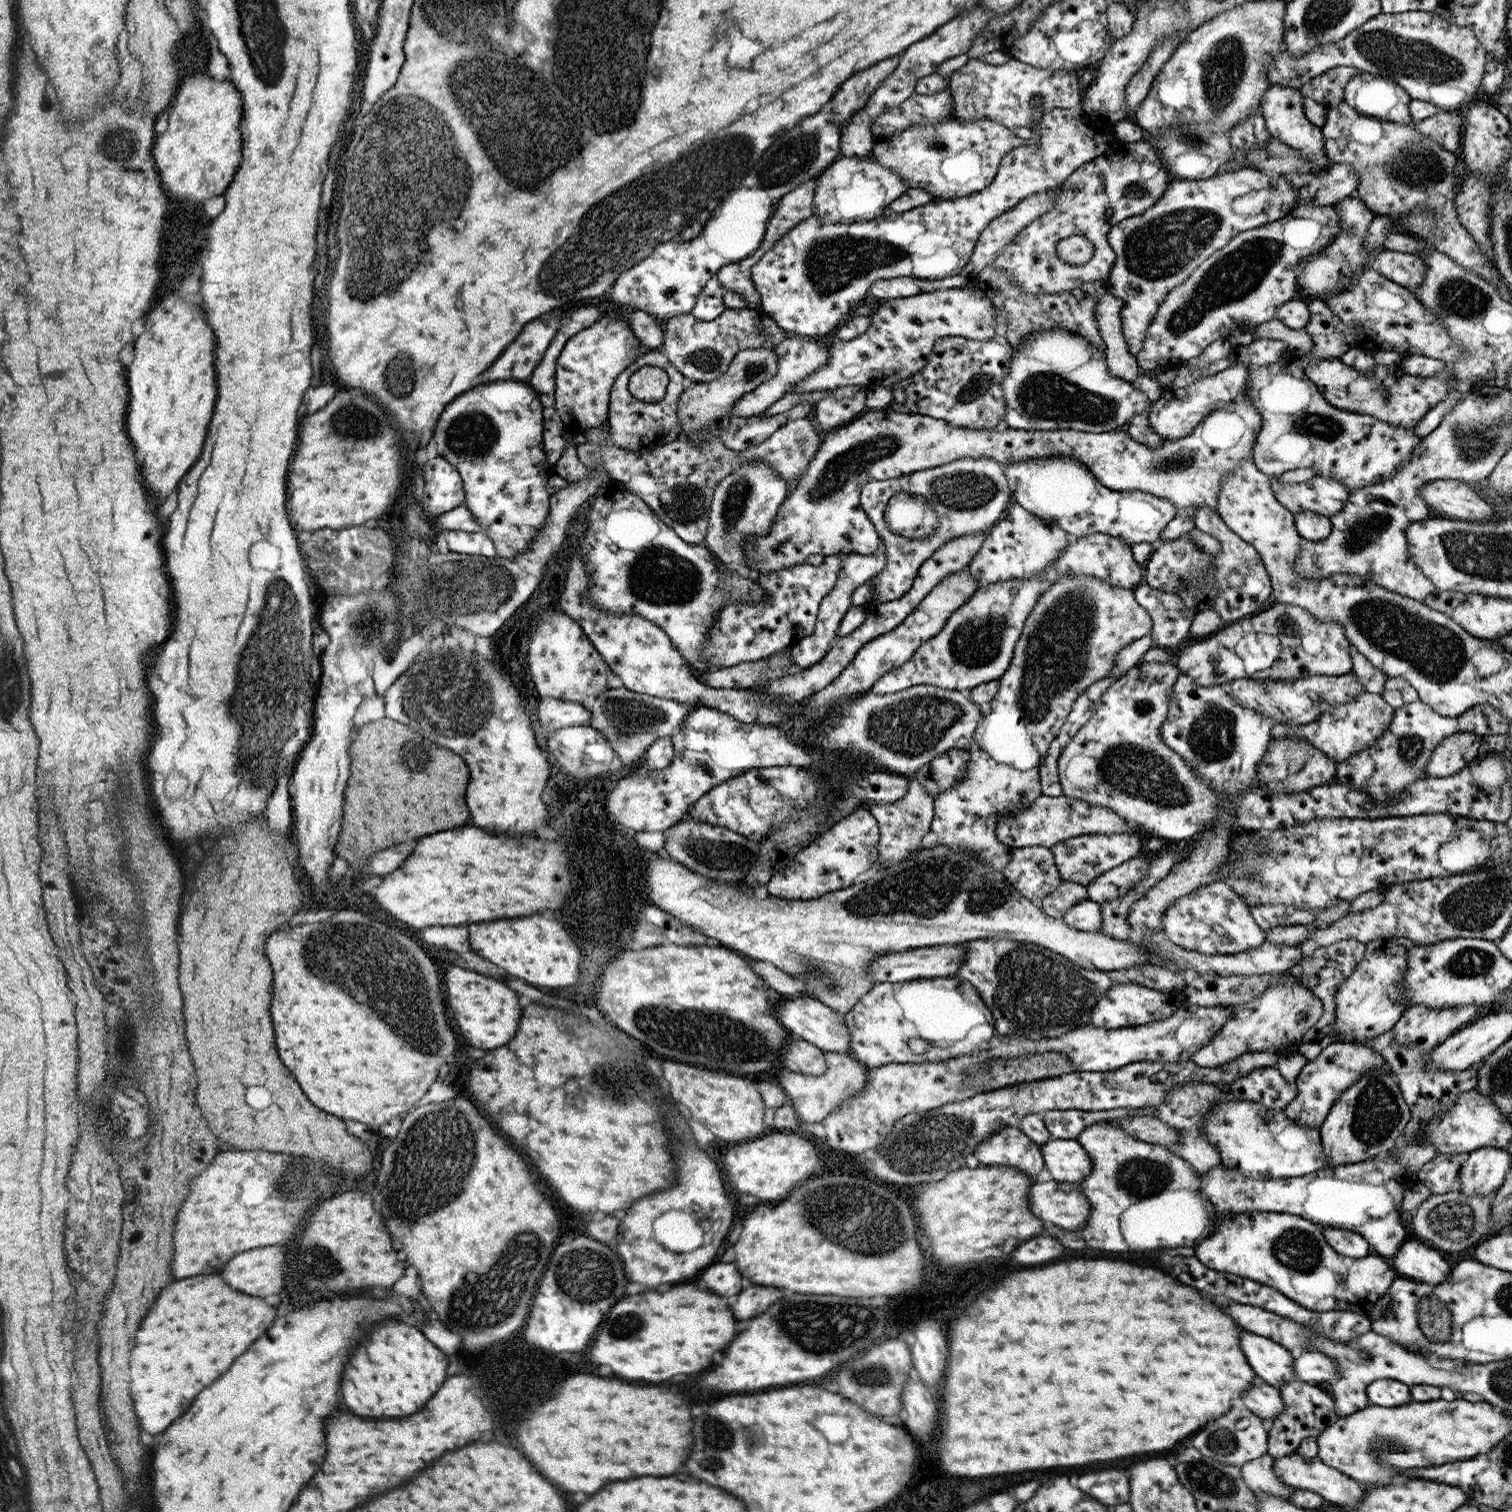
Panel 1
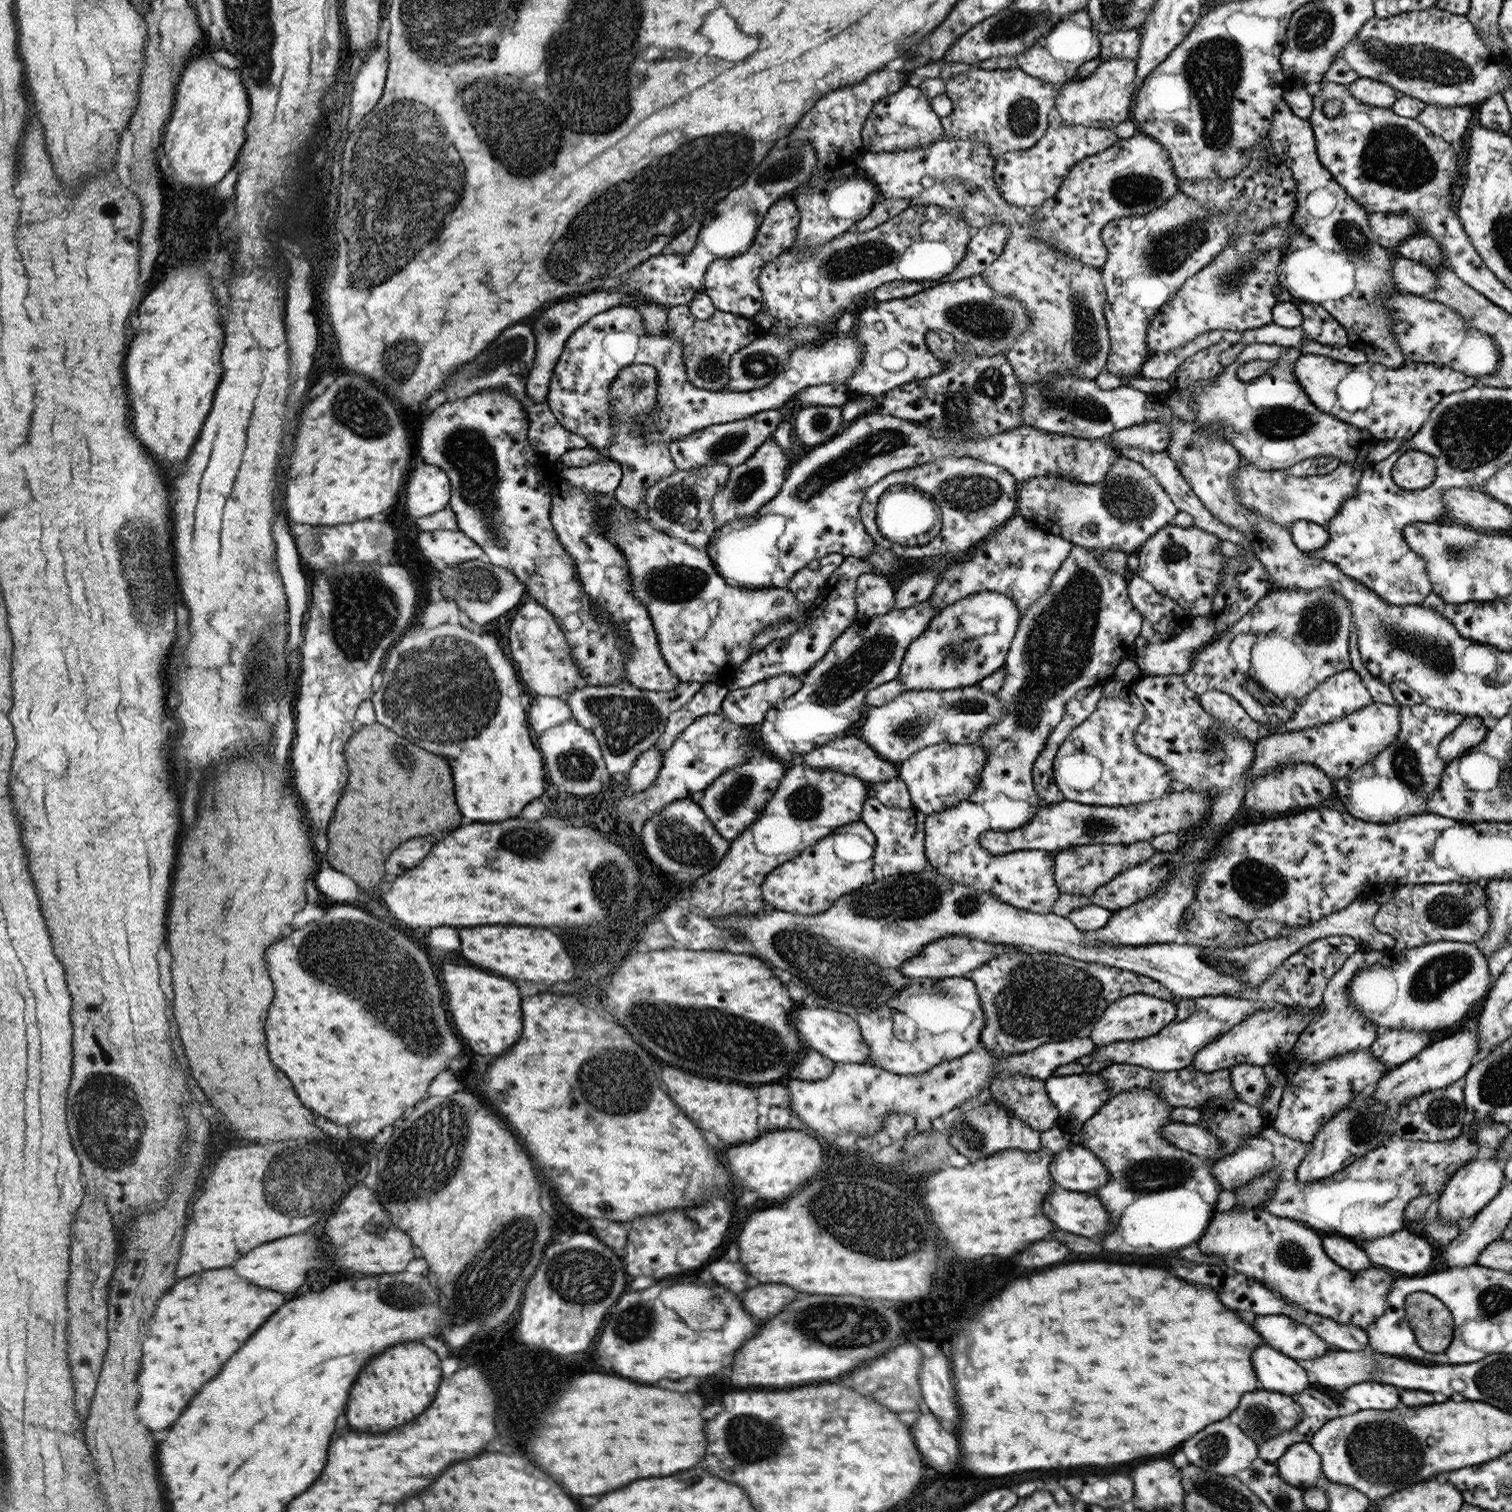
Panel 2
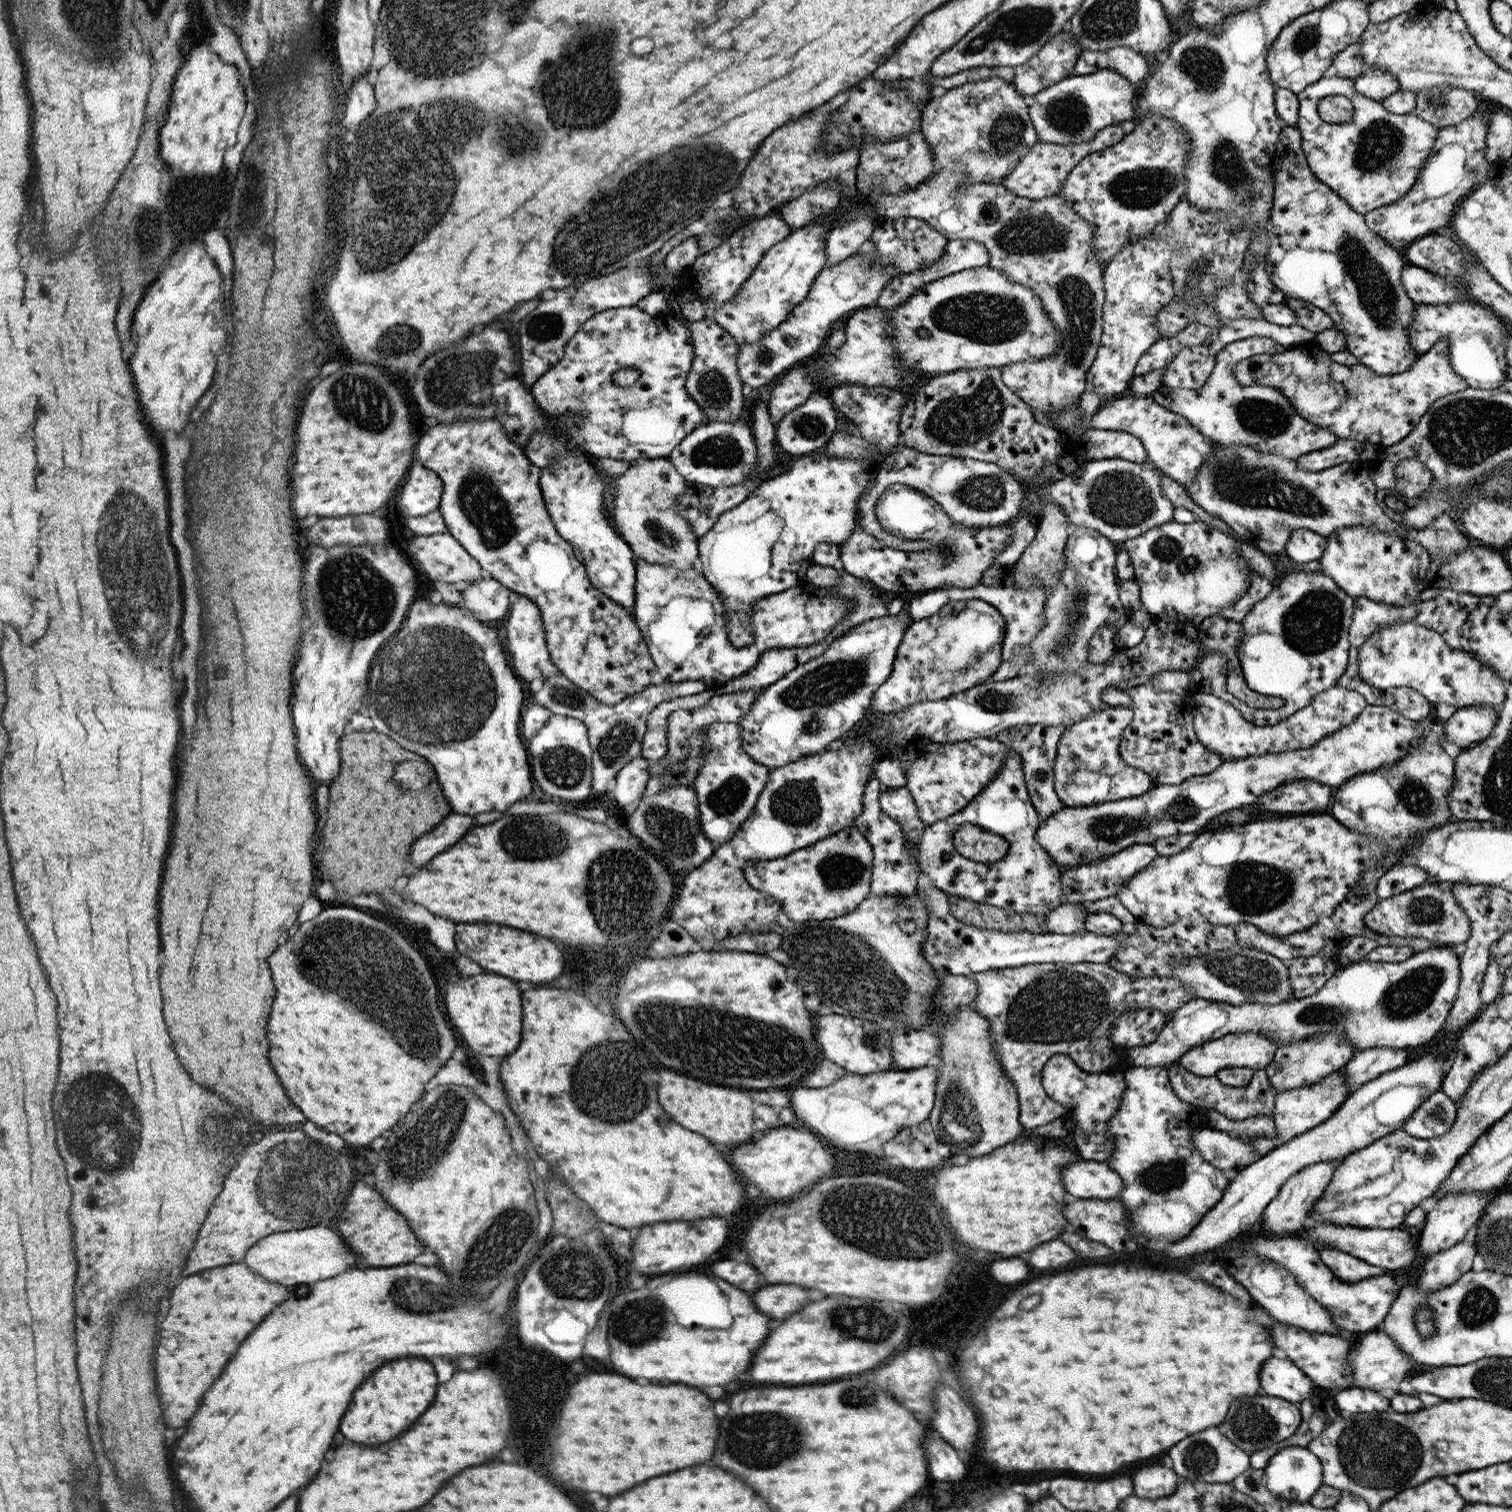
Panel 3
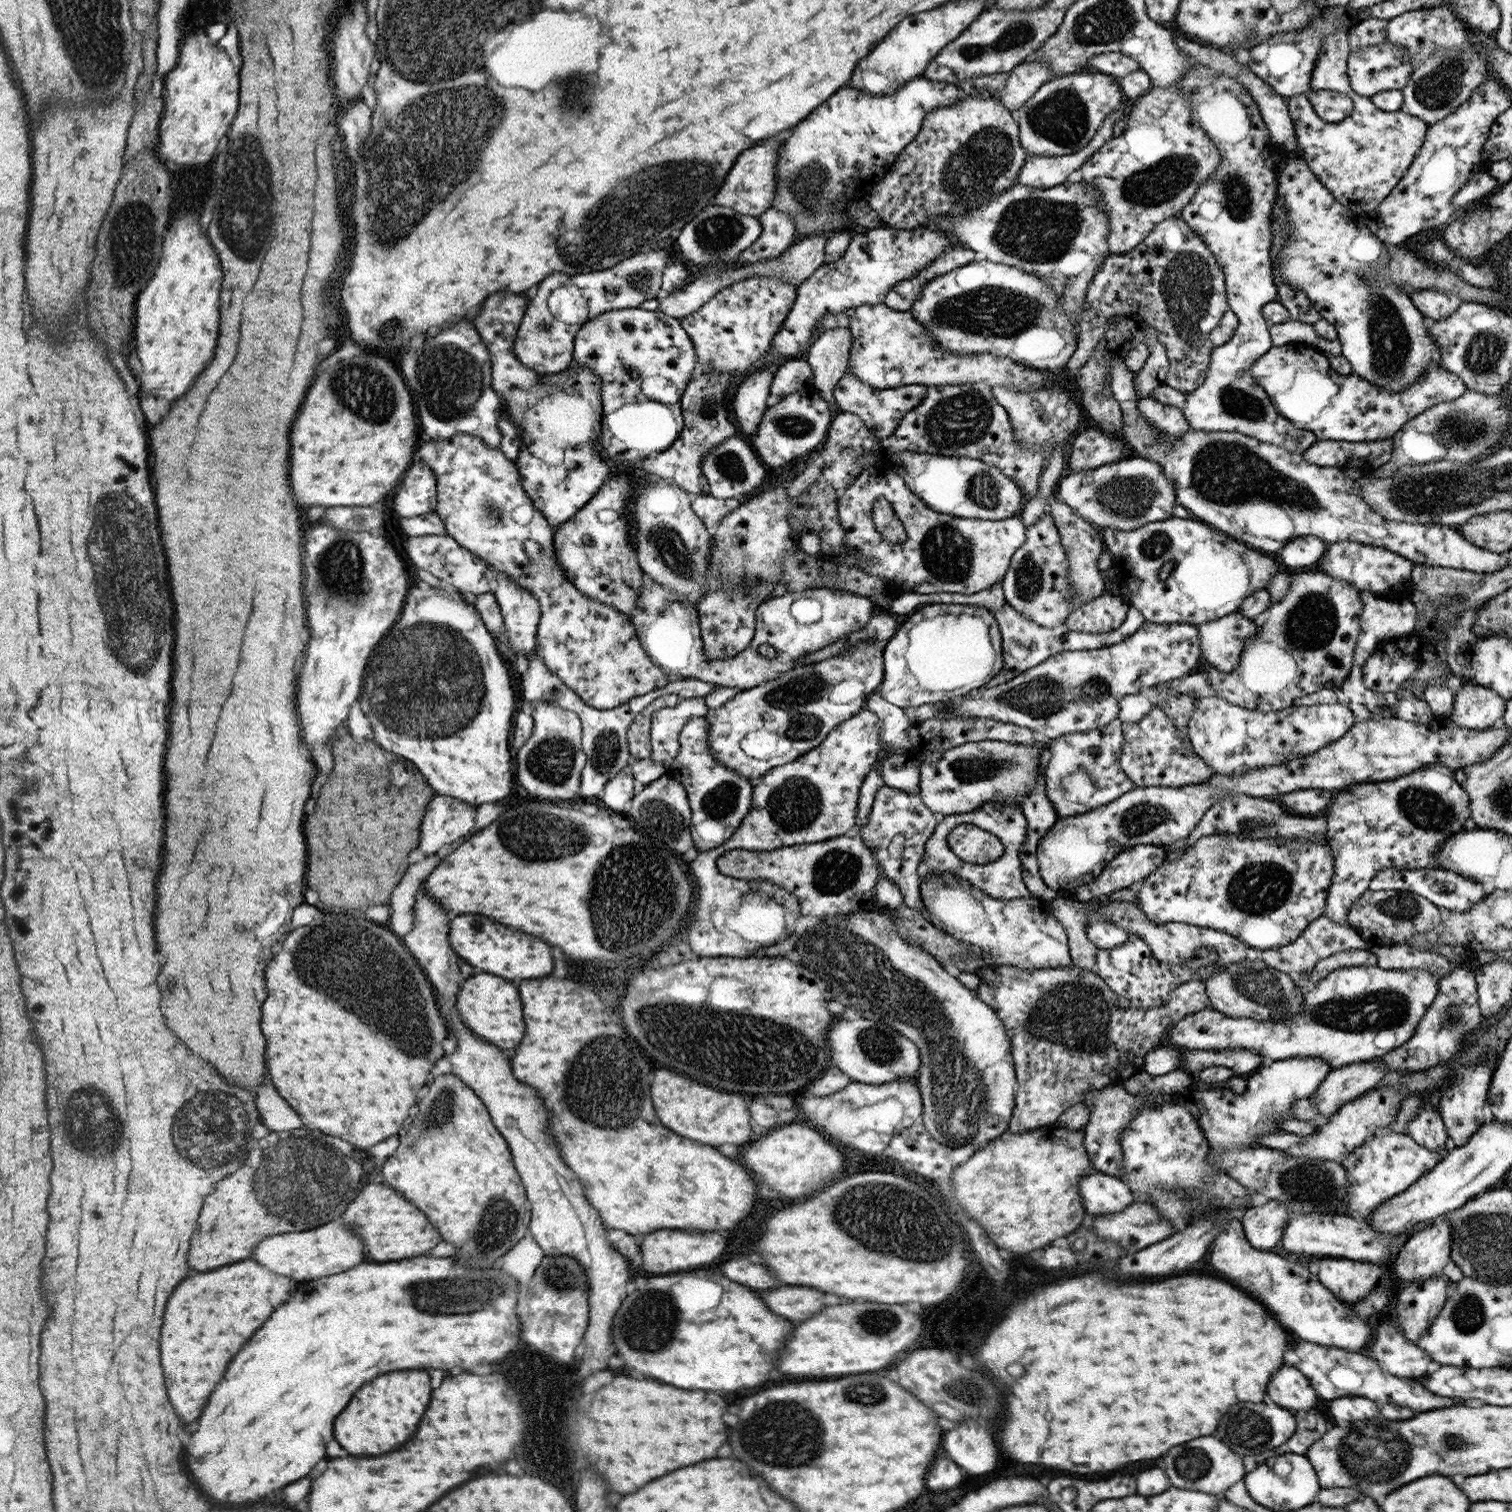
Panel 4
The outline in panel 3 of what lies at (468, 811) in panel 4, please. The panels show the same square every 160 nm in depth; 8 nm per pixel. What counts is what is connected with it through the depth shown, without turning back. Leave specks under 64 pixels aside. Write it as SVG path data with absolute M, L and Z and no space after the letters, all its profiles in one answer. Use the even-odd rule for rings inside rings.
M452 812L443 818L442 824L438 824L430 834L422 836L414 848L412 848L412 862L416 866L428 864L436 854L448 850L452 844L460 840L460 834L464 836L472 826L476 826L476 818L470 814Z

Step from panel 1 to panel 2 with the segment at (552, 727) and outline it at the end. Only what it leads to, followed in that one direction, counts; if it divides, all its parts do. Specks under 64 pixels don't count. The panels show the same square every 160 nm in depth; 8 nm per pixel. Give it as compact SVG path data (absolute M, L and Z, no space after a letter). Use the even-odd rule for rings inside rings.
M537 695L532 696L529 703L530 725L536 736L553 726L572 720L570 707L561 697Z

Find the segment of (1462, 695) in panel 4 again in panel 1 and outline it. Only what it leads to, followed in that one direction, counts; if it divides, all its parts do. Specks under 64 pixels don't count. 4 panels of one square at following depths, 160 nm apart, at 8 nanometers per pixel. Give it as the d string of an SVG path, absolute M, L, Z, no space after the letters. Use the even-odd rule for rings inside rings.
M1454 733L1440 741L1426 765L1426 777L1444 778L1477 762L1483 735Z

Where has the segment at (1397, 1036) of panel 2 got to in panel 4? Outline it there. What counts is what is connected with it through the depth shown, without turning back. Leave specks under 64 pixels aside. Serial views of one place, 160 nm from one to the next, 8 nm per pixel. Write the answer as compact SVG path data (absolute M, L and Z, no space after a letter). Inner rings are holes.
M1375 1060L1332 1069L1309 1097L1319 1112L1318 1118L1330 1118L1342 1105L1374 1089L1388 1072L1386 1065Z

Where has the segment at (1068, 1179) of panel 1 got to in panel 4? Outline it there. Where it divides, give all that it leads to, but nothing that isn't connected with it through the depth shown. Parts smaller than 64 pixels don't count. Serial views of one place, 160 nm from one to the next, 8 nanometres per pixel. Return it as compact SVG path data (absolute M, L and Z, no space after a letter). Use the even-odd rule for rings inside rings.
M1096 1170L1080 1180L1080 1196L1088 1214L1116 1214L1133 1204L1132 1190L1120 1178Z

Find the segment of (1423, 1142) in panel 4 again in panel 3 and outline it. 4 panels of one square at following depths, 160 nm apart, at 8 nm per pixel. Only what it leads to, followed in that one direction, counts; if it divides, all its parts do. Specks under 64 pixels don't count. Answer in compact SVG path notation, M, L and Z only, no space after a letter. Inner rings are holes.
M1441 1089L1431 1094L1404 1123L1403 1129L1413 1137L1436 1138L1446 1134L1456 1122L1458 1106Z

